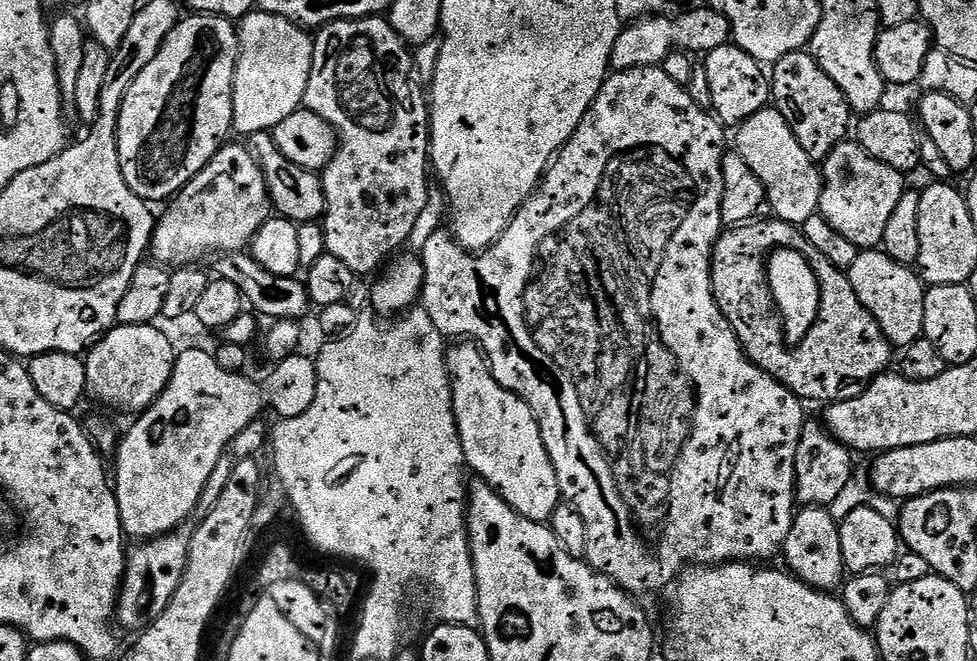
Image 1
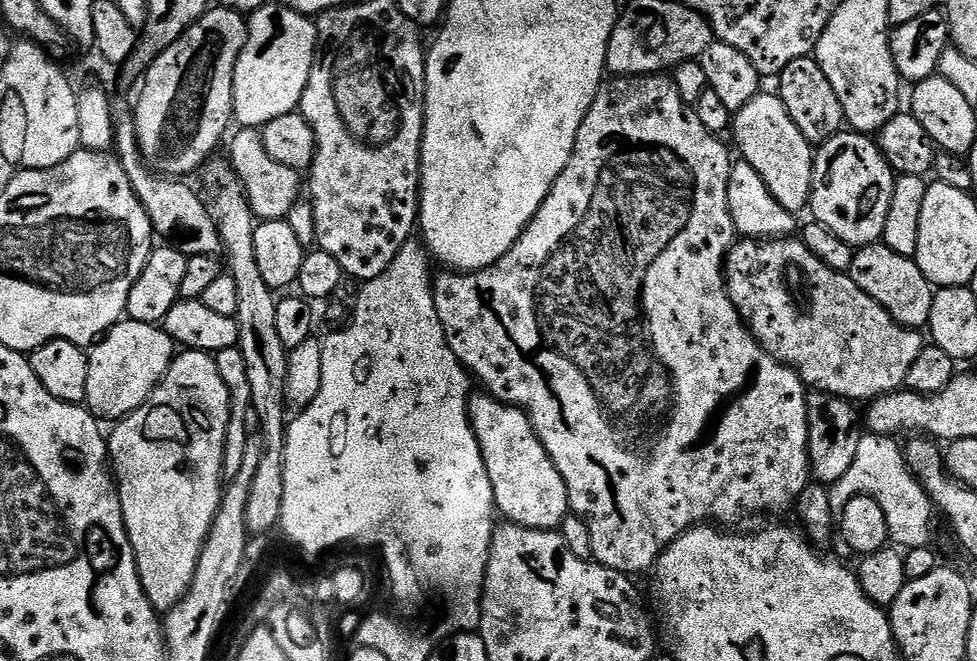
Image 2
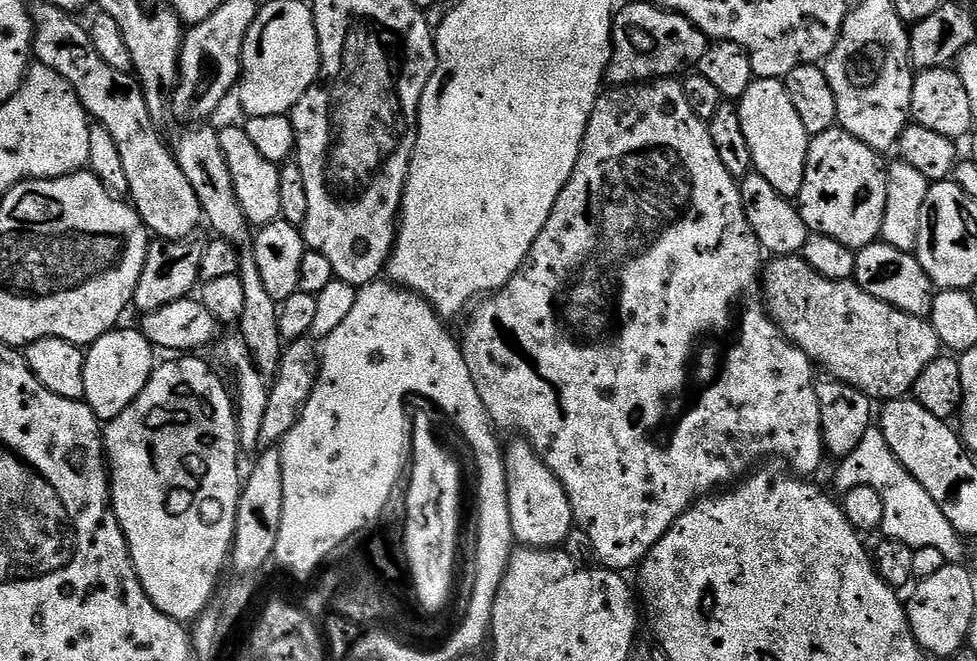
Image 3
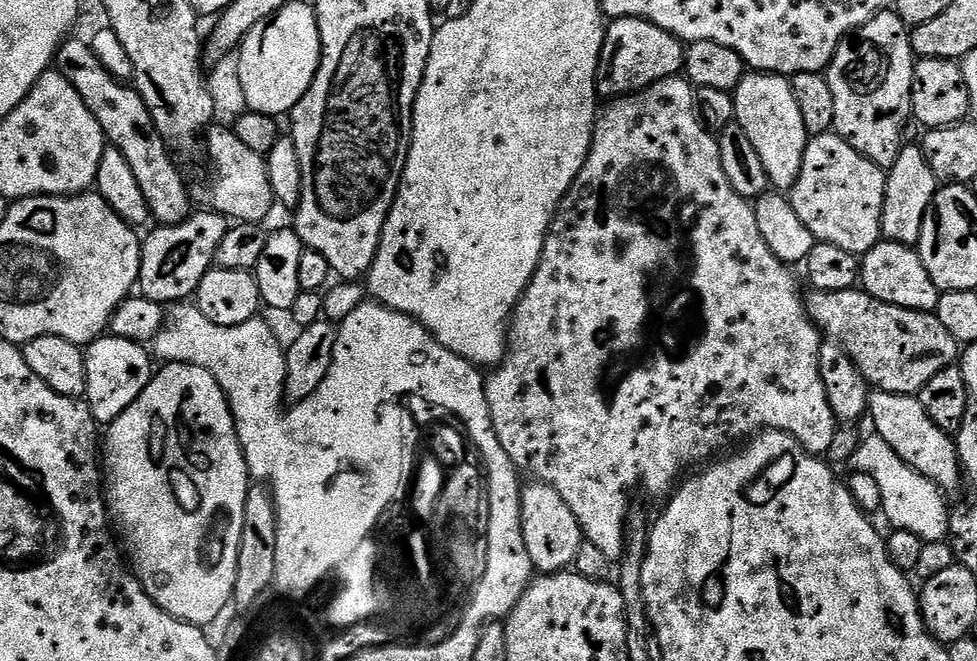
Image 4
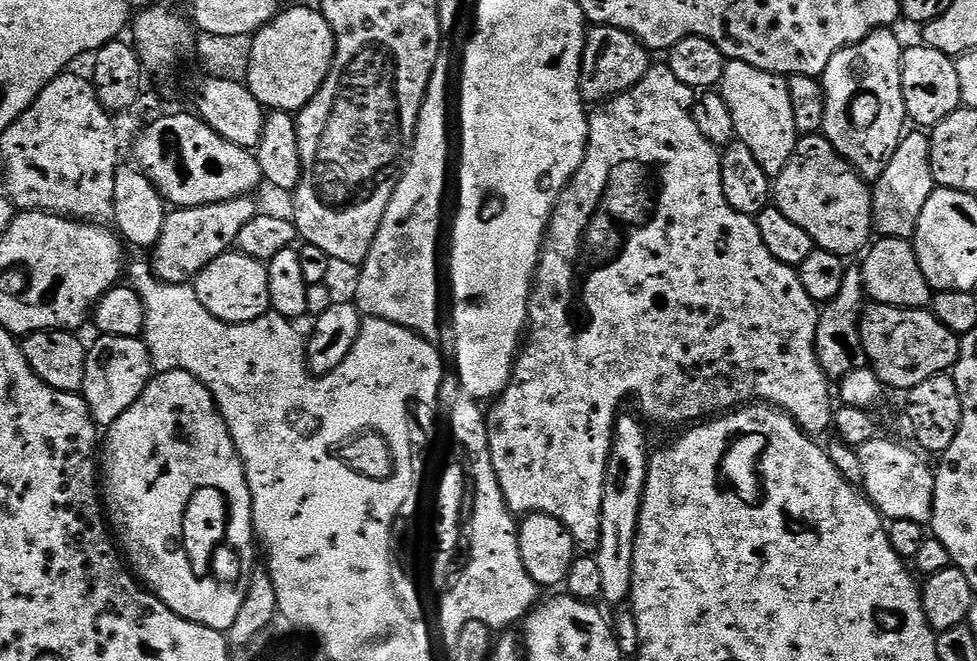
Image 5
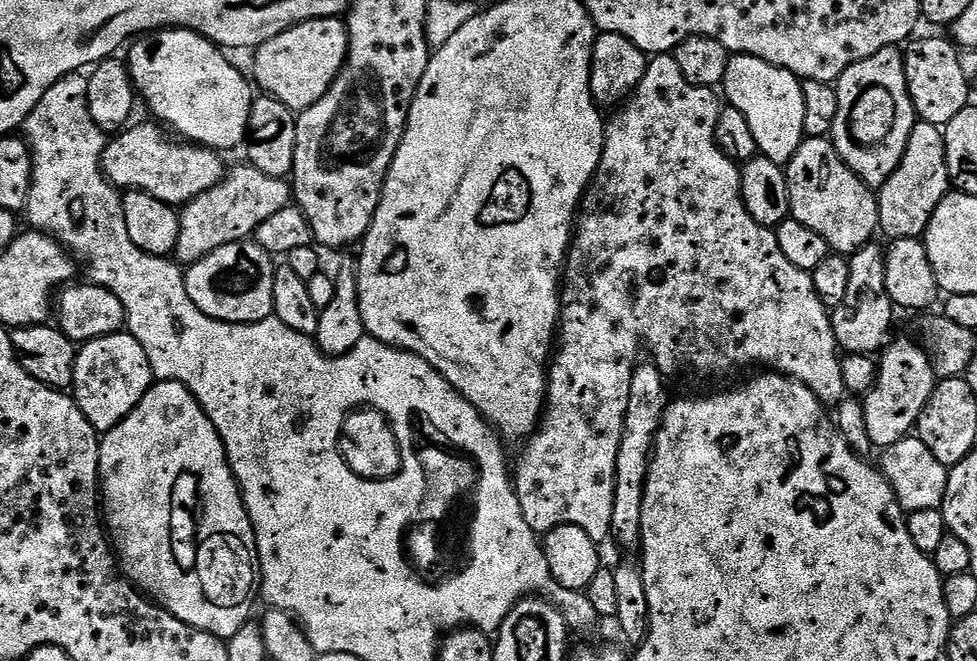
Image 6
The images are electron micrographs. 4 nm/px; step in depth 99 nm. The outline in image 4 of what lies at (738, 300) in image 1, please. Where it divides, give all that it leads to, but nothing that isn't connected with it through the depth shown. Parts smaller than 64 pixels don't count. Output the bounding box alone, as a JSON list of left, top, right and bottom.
[808,287,961,396]

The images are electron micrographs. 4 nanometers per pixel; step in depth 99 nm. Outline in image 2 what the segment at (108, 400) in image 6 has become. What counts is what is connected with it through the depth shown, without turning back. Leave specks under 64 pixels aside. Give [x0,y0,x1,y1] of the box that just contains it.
[86,319,174,422]

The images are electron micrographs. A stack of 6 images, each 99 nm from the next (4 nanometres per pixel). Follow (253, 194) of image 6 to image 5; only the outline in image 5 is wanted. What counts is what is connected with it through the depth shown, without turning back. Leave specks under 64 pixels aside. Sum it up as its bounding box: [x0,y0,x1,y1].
[150,196,258,284]

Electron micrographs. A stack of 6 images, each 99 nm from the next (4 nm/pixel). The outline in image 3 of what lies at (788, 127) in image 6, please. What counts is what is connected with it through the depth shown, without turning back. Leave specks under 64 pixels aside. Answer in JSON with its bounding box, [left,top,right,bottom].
[738,79,810,198]

